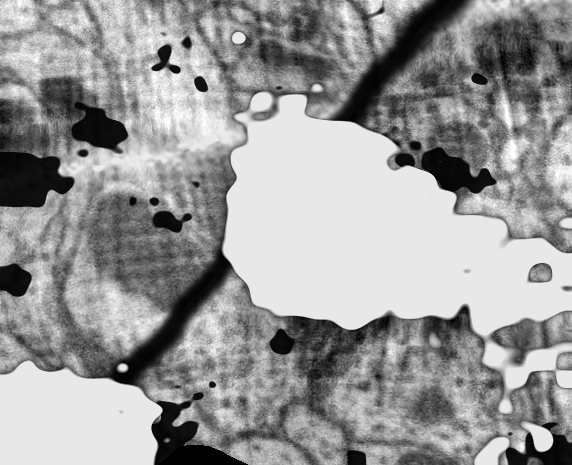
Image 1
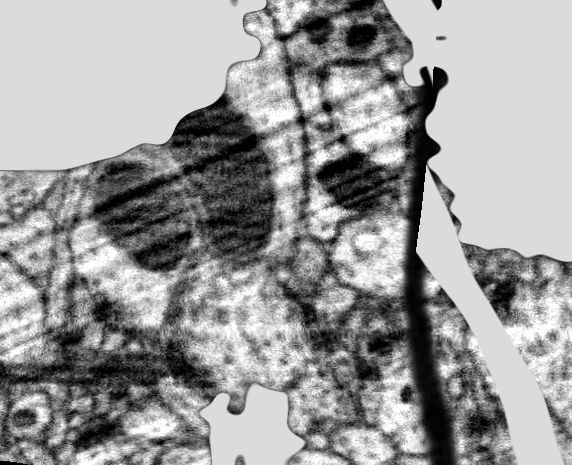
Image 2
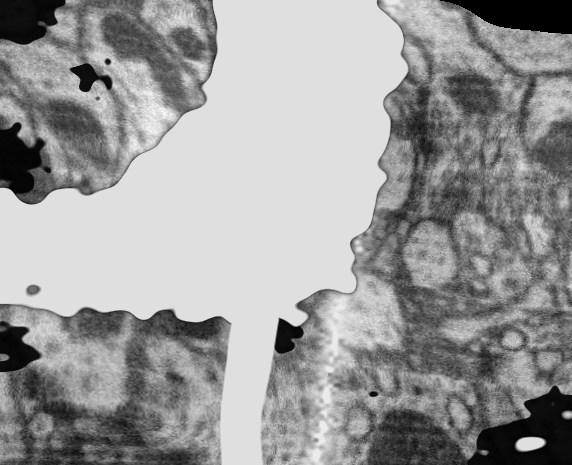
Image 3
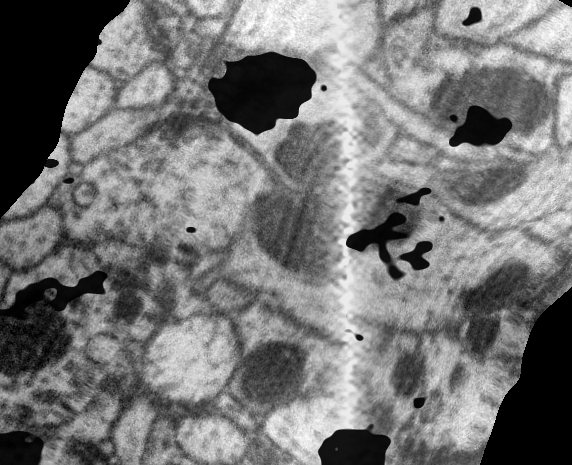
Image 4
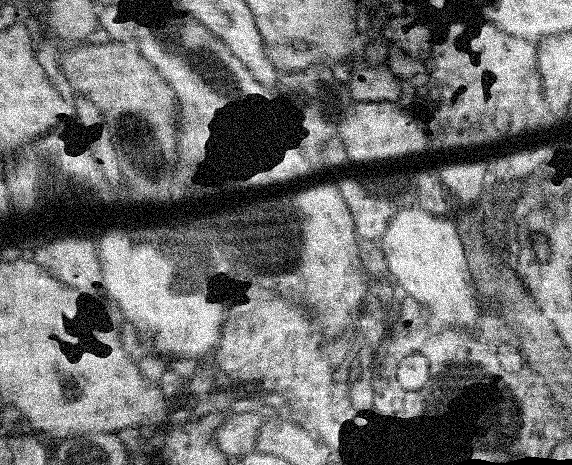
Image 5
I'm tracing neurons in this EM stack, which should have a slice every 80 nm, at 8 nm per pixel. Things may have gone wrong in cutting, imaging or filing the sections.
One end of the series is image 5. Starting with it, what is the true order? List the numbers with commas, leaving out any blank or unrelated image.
5, 3, 4, 2, 1

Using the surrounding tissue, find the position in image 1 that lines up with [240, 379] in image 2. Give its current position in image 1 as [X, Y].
[216, 369]

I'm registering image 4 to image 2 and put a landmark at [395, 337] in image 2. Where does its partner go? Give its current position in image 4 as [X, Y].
[124, 321]

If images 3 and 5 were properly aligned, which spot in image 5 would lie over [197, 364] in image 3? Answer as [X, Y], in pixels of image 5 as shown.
[273, 299]

